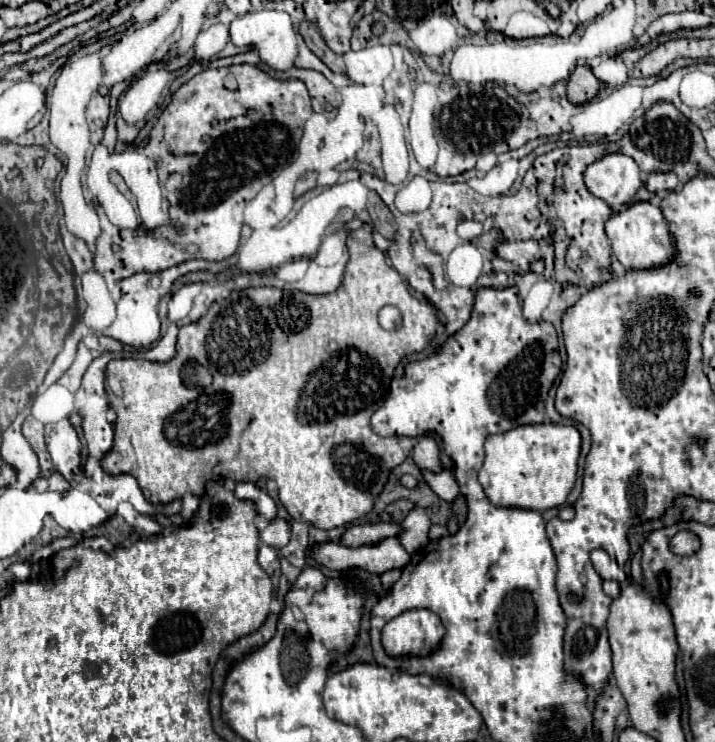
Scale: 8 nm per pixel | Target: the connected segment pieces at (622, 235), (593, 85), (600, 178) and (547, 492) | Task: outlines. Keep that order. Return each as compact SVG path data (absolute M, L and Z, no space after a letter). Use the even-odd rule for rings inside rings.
M633 202L621 212L613 212L611 218L605 222L605 234L611 240L611 248L617 260L627 268L651 268L671 260L673 256L673 242L667 230L667 222L657 206L651 202Z
M579 64L567 82L567 96L573 104L583 104L593 96L597 96L599 88L601 88L601 82L595 78L591 68Z
M607 154L595 160L583 172L585 186L597 198L605 200L613 210L619 210L625 202L631 202L641 186L639 166L625 154Z
M533 424L517 426L505 434L485 440L485 464L479 470L479 482L495 506L549 510L563 506L577 478L577 460L581 436L573 426Z

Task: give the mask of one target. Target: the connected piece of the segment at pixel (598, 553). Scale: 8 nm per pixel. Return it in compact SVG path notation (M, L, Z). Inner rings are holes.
M593 550L591 552L591 562L597 570L597 574L603 578L603 580L621 580L623 578L623 572L621 568L613 562L613 558L605 552L605 550Z

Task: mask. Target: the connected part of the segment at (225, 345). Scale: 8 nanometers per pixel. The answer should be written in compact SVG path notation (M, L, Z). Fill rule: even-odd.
M359 228L349 232L347 248L349 262L343 284L331 294L313 296L269 286L235 290L225 300L213 302L201 320L181 328L177 352L171 360L111 360L107 374L119 380L123 396L115 396L107 386L109 404L117 420L113 446L101 462L103 470L107 474L125 472L135 476L141 490L149 494L151 504L167 504L175 498L183 498L187 492L203 494L205 480L213 478L213 474L221 474L237 482L253 482L263 476L273 478L289 516L317 528L329 530L343 526L371 512L373 500L381 494L387 476L409 456L417 438L377 436L369 428L369 418L383 404L401 356L421 352L429 346L439 320L435 306L413 298L401 274L387 266L385 254L375 248L369 230ZM387 304L397 306L403 316L401 328L391 332L383 330L377 322L377 312ZM191 360L209 368L213 376L209 388L191 384L191 378L195 378L187 374ZM215 394L229 394L225 410L215 412ZM341 444L345 444L343 464L333 458L335 448Z

